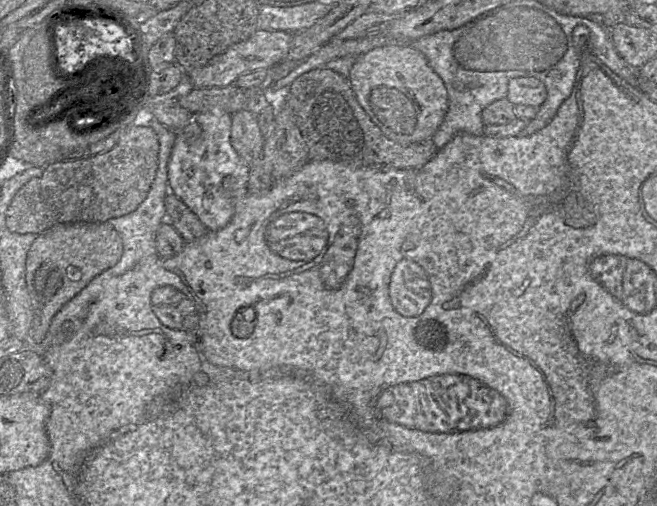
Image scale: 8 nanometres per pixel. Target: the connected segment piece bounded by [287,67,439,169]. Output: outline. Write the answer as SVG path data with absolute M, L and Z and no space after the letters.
M326 67L298 76L290 85L287 103L307 144L310 160L331 160L352 167L418 169L439 150L431 139L400 144L386 137L360 106L349 79Z

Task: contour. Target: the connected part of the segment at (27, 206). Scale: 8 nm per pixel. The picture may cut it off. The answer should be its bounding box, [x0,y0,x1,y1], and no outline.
[5,126,159,234]

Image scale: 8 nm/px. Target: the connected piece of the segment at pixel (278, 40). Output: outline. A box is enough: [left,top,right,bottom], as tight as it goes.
[186,30,293,88]

